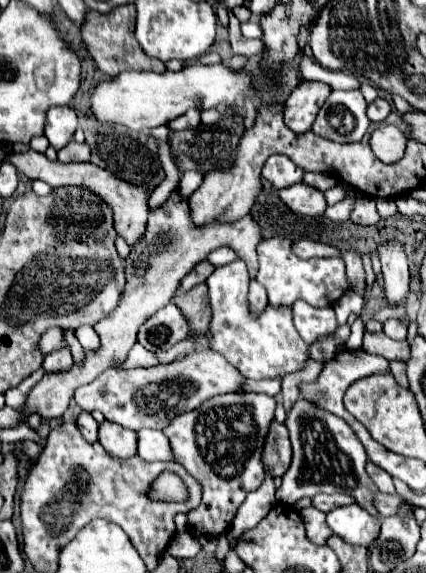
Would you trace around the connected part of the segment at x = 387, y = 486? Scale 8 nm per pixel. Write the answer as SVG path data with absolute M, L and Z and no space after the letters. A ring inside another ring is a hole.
M368 461L368 465L366 465L366 473L370 475L370 479L376 483L376 487L378 487L382 493L390 493L390 495L396 493L394 483L392 483L392 477L390 477L386 471L378 469L374 463Z

